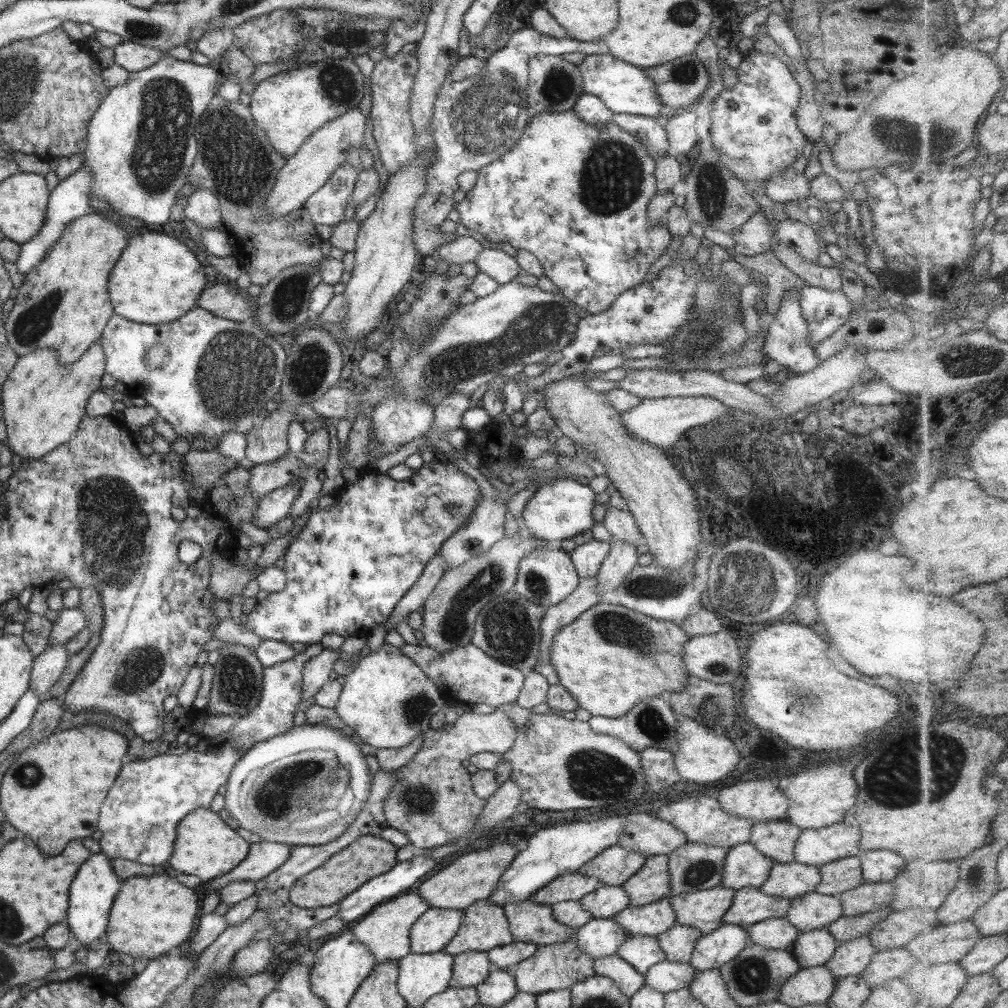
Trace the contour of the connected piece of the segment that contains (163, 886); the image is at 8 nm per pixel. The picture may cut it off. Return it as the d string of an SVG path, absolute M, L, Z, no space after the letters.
M149 876L149 878L131 877L121 883L119 894L115 896L109 911L108 922L106 924L104 935L109 948L118 953L128 955L129 958L136 959L143 956L148 959L154 959L158 956L167 954L167 951L183 944L191 930L193 924L197 923L197 896L193 894L191 888L185 888L177 884L169 876Z

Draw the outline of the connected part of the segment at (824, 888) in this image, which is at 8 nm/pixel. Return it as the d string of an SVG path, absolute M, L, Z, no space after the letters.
M856 856L838 858L818 869L820 880L814 891L819 894L838 896L862 883L860 860Z

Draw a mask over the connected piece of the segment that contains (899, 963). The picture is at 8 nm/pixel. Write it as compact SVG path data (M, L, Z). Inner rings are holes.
M904 946L884 952L876 951L860 976L870 988L874 988L902 975L912 964L916 964L916 960Z

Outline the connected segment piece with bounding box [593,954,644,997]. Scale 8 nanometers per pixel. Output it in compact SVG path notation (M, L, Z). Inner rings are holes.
M617 954L601 957L593 961L595 975L611 979L619 992L630 997L644 985L644 978L631 965L623 961Z

